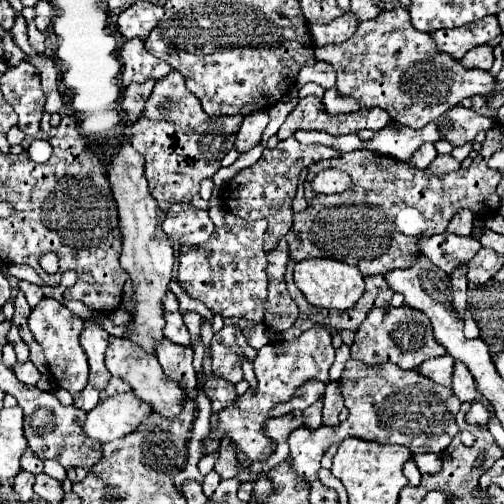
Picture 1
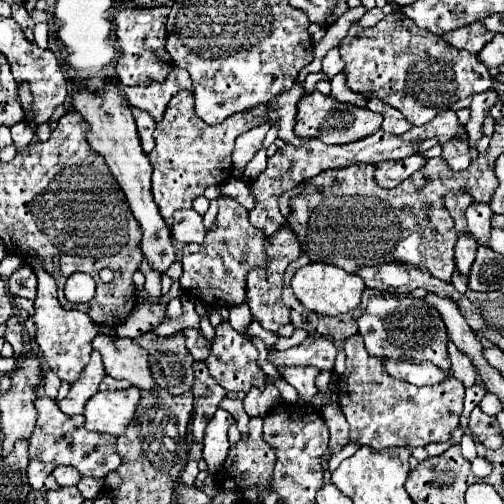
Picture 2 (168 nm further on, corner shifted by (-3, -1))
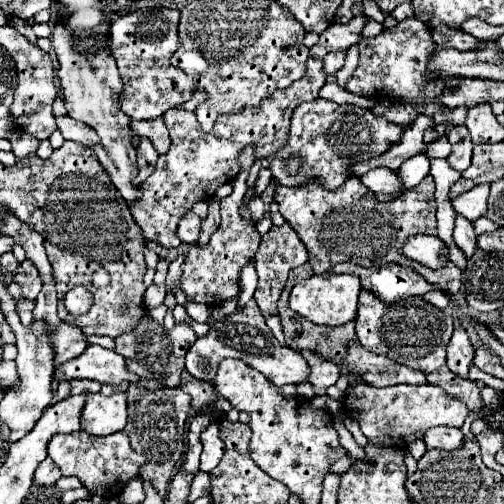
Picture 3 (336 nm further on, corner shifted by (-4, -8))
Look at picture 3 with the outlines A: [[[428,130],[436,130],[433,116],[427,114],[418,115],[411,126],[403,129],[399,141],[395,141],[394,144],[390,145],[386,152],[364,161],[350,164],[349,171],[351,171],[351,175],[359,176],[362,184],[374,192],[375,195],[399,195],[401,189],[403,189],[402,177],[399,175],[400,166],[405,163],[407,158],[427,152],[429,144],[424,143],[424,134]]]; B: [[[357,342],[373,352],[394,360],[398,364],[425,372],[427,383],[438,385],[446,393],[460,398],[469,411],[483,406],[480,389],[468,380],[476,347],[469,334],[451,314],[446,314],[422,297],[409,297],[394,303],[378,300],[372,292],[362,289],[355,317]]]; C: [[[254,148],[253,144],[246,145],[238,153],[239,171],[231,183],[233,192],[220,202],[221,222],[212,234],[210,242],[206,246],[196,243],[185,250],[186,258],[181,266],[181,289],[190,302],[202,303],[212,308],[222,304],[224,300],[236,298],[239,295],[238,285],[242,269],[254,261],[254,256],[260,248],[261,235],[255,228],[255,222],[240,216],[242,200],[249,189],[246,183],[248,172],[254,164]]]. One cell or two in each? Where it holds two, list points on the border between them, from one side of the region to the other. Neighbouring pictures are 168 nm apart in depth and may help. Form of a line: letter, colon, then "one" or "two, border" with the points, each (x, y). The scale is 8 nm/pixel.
A: two, border (398, 171), (389, 167), (376, 166), (367, 170), (360, 177)
B: two, border (456, 324), (447, 342), (446, 364), (452, 371), (466, 379)
C: one

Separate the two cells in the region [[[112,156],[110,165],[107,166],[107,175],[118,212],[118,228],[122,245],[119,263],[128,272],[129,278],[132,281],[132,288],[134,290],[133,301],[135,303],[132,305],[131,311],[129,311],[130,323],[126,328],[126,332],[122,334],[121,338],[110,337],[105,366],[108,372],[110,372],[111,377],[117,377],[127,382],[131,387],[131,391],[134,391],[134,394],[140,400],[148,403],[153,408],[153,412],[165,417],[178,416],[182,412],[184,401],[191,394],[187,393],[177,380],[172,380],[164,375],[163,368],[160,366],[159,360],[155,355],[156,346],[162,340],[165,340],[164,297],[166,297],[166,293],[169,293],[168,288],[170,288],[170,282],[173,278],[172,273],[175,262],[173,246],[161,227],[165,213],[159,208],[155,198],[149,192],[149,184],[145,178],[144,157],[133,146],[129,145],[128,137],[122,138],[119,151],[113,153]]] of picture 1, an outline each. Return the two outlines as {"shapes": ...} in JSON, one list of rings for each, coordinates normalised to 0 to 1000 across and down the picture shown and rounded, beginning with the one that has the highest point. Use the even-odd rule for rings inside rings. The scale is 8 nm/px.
{"shapes":[[[[254,272],[242,274],[236,300],[222,310],[218,327],[212,329],[212,347],[234,421],[242,486],[236,522],[254,540],[262,558],[264,597],[268,597],[256,617],[258,641],[240,673],[264,679],[286,698],[308,702],[310,687],[327,675],[325,589],[335,581],[333,571],[343,552],[347,502],[339,478],[319,450],[327,423],[296,381],[296,365],[288,353],[286,312],[256,288]]],[[[218,669],[208,726],[220,748],[232,748],[252,758],[260,776],[266,776],[278,794],[294,800],[304,810],[304,817],[321,825],[353,825],[361,817],[365,796],[379,784],[361,770],[351,754],[341,754],[325,744],[323,730],[308,702],[286,698],[282,690],[256,675]]]]}

